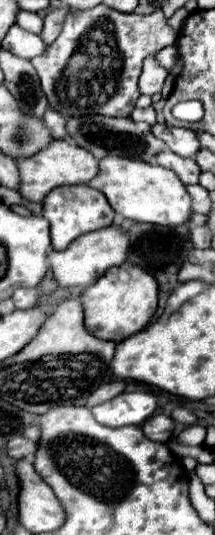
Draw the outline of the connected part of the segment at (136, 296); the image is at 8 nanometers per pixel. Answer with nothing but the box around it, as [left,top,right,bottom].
[81,262,157,342]

